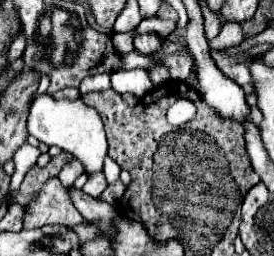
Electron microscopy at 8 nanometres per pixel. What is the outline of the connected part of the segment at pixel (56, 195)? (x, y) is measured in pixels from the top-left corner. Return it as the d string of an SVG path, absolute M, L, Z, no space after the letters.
M56 177L48 179L24 207L24 229L38 229L44 225L62 225L74 229L80 223L86 223L86 219L70 203L66 187L62 187Z

